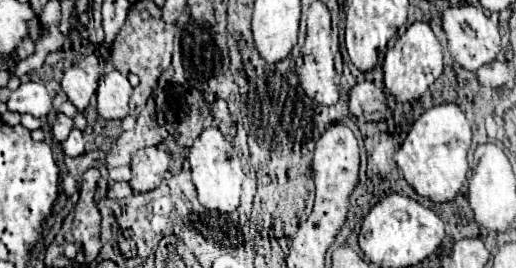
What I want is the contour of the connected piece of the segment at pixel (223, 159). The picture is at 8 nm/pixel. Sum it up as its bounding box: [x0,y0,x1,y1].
[188,126,242,212]

